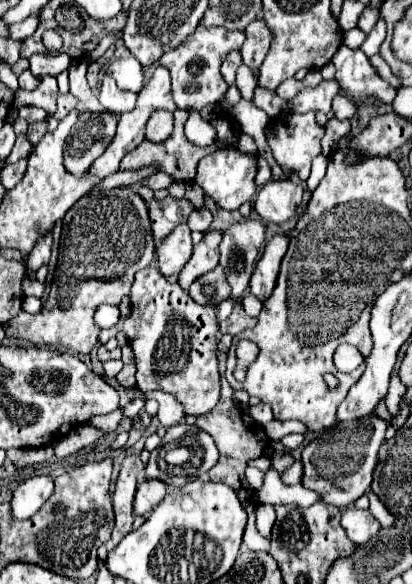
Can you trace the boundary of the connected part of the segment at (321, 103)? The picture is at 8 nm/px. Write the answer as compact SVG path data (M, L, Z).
M336 79L322 80L315 88L303 88L299 92L299 105L293 104L291 110L300 114L309 111L322 111L327 114L338 92L339 84Z

